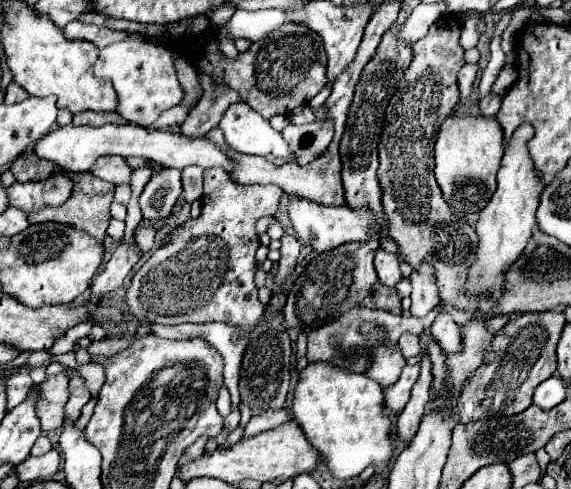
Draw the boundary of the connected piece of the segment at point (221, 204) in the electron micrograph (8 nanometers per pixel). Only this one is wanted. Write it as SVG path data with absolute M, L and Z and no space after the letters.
M207 169L201 217L175 227L169 243L159 247L133 275L125 297L129 311L141 323L181 325L219 321L235 325L247 335L265 313L253 281L255 251L259 247L255 223L277 211L281 195L279 187L239 185L225 171Z

